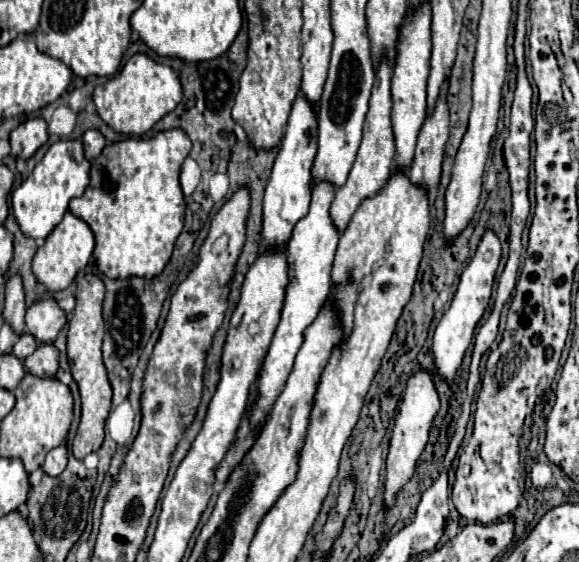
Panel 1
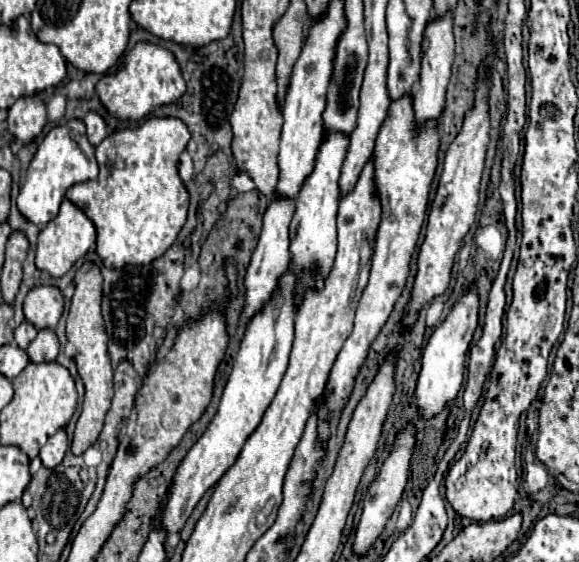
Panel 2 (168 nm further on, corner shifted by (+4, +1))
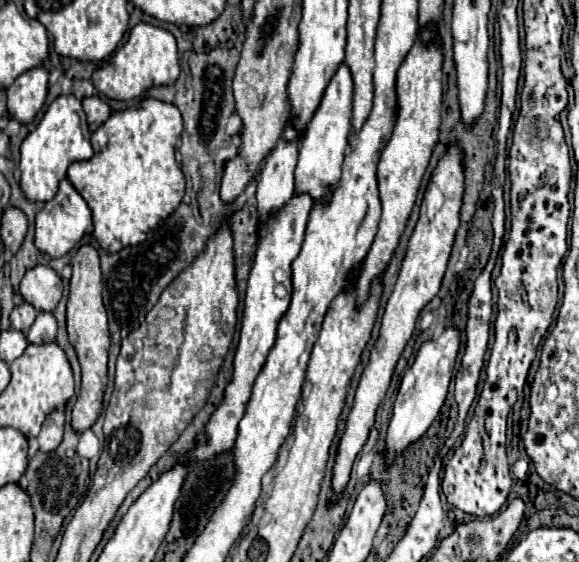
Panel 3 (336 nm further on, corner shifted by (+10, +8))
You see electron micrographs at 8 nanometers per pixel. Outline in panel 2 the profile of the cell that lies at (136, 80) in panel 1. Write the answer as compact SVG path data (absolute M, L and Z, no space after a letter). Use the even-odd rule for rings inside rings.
M136 43L132 51L124 55L120 65L96 83L96 95L106 111L122 121L140 121L154 109L174 103L186 91L180 67L174 55L152 43Z

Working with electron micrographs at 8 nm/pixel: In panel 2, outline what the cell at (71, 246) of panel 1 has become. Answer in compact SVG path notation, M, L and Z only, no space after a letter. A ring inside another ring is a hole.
M68 199L62 201L60 213L56 219L52 219L38 235L38 245L36 245L36 267L40 271L46 271L50 277L62 277L66 275L72 265L88 253L88 249L96 241L96 229L92 221Z

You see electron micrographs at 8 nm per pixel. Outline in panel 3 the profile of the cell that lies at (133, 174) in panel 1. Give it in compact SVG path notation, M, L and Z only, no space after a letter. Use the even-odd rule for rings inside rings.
M144 98L134 108L114 112L94 134L92 146L94 156L90 160L76 162L68 168L68 180L86 200L94 218L94 236L106 252L120 252L126 246L140 244L146 240L148 230L156 228L164 218L168 218L184 196L184 174L174 158L176 140L182 134L182 116L174 104Z

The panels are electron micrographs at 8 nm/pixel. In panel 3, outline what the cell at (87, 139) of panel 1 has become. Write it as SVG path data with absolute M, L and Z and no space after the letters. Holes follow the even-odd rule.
M90 96L90 98L84 98L82 100L82 106L84 106L84 112L86 112L86 118L88 118L88 126L90 130L94 132L108 116L110 116L110 106L98 98L98 96Z

